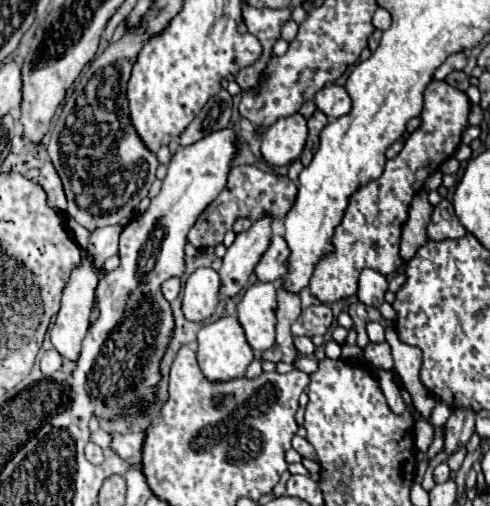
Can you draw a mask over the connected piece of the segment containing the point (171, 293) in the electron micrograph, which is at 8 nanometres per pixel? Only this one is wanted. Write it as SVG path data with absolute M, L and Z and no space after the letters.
M172 277L172 279L168 279L164 285L162 285L162 293L164 293L164 297L168 299L168 301L174 301L176 297L178 297L178 293L180 293L180 279L178 277Z

